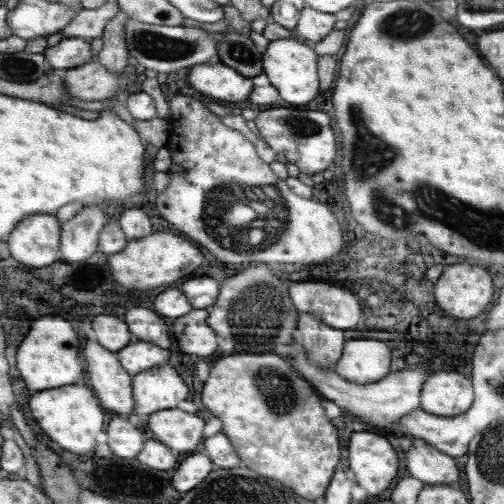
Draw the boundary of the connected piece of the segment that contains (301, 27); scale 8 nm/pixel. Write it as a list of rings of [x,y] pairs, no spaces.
[[[305,5],[296,32],[300,39],[315,44],[330,35],[332,28],[334,28],[334,15],[318,12],[318,10]]]

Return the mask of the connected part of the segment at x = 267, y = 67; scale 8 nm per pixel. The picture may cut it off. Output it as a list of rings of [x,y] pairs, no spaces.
[[[281,38],[270,41],[266,50],[262,53],[263,67],[266,76],[270,80],[270,84],[278,90],[278,94],[282,96],[282,100],[290,102],[290,104],[308,104],[310,100],[314,100],[318,96],[318,75],[319,68],[316,68],[316,62],[319,62],[317,52],[306,46],[306,42],[296,42],[294,38]]]

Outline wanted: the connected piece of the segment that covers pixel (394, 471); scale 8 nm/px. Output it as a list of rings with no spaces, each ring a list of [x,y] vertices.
[[[354,432],[348,450],[350,470],[370,496],[378,496],[398,478],[398,456],[386,438],[370,432]]]

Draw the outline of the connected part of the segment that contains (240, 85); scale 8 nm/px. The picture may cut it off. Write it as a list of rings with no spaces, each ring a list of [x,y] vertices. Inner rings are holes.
[[[222,62],[192,65],[188,82],[204,96],[226,102],[242,102],[248,98],[248,94],[252,94],[252,78],[242,76],[236,69]]]

